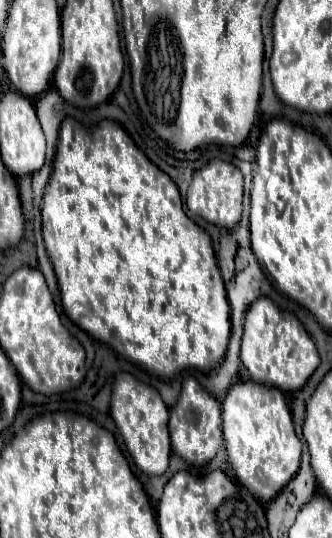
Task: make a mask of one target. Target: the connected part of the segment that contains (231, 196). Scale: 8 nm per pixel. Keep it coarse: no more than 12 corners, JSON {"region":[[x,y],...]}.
{"region":[[211,160],[193,174],[187,208],[219,228],[241,220],[243,174]]}

